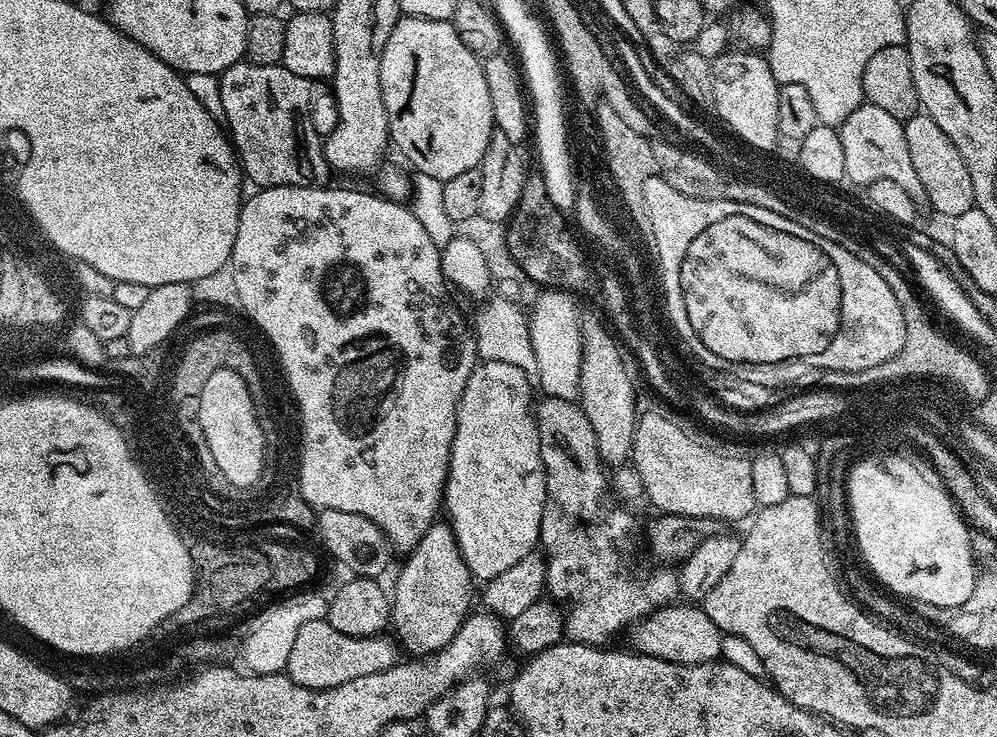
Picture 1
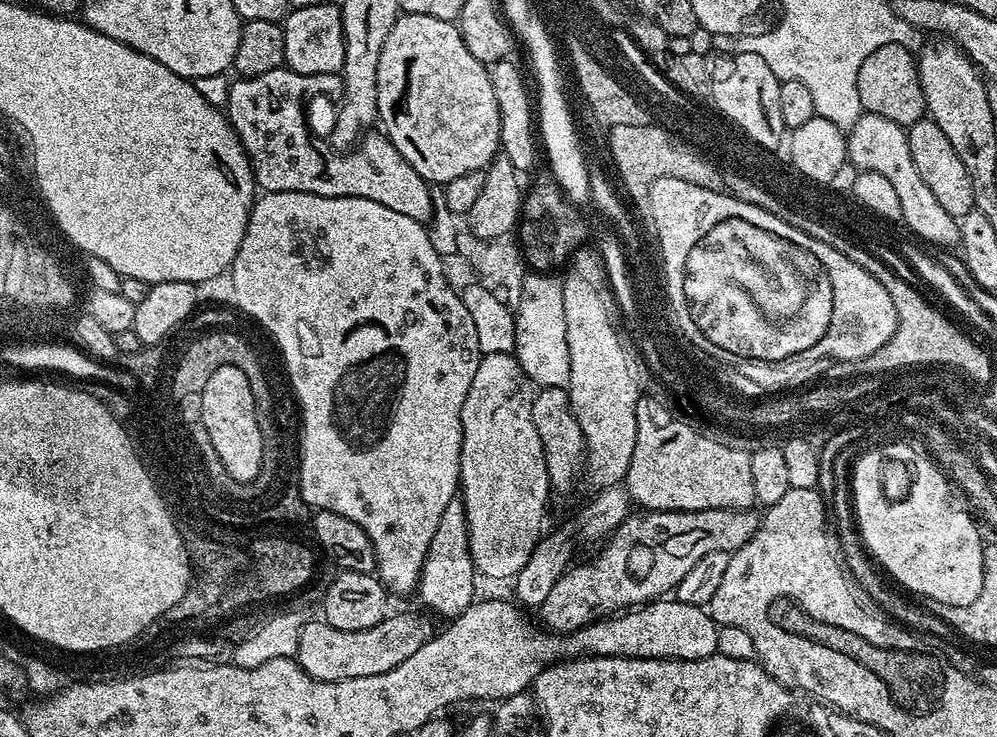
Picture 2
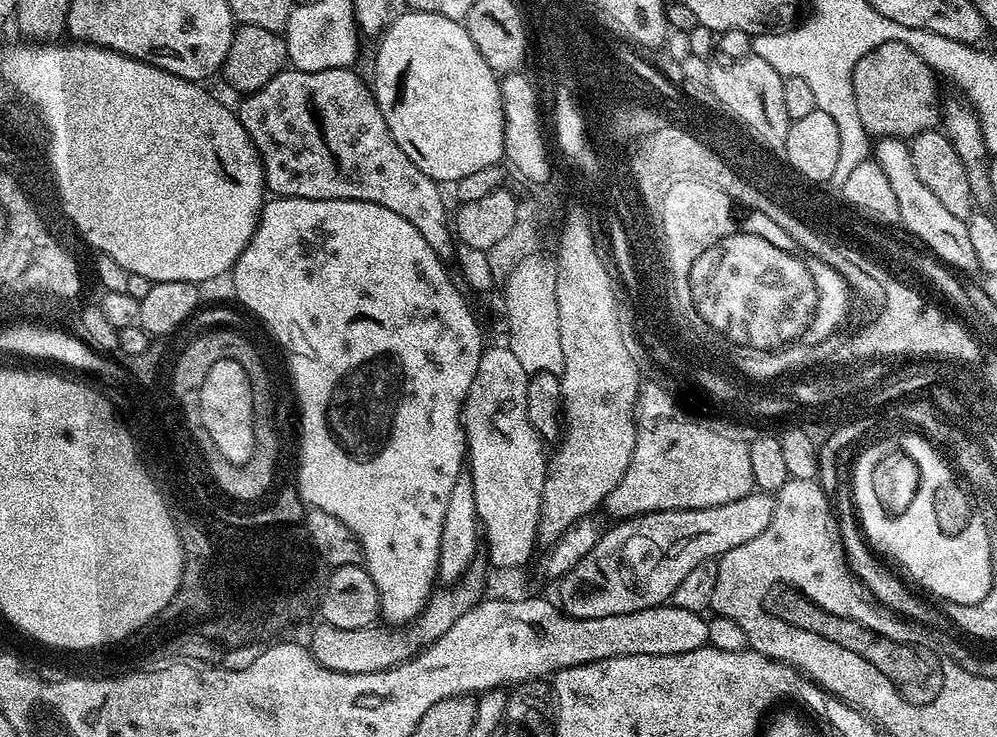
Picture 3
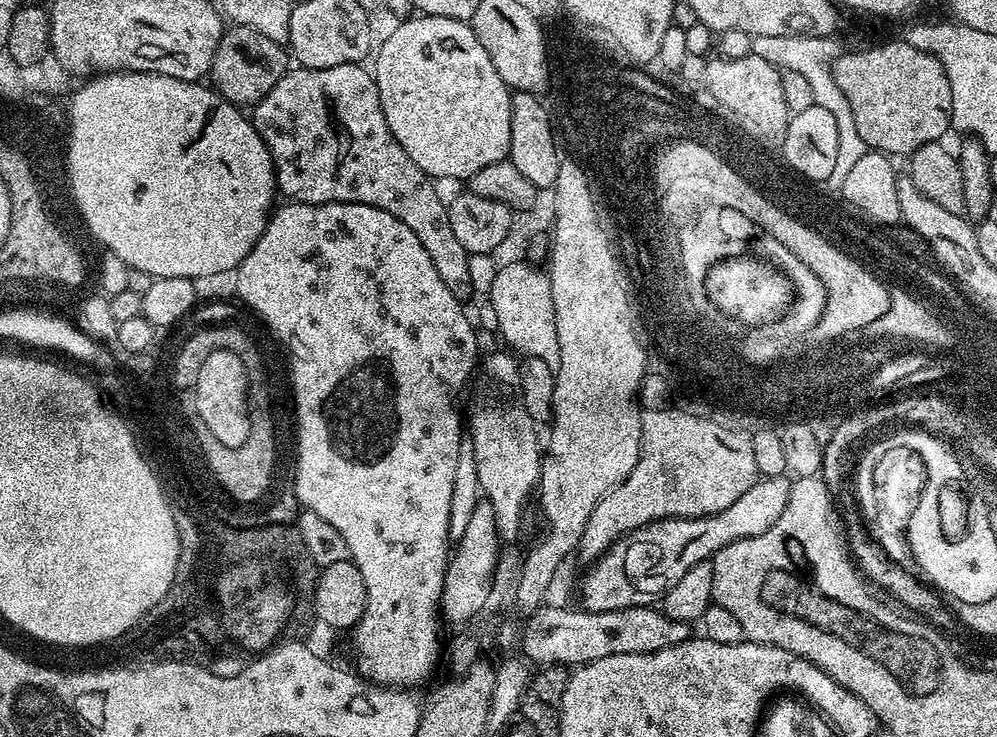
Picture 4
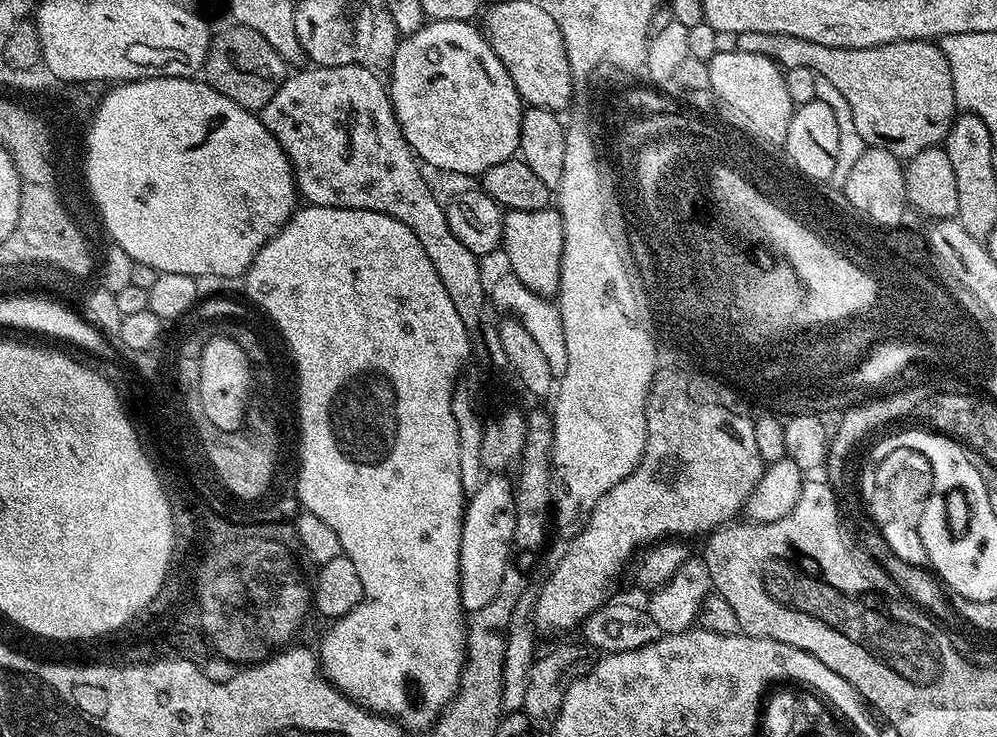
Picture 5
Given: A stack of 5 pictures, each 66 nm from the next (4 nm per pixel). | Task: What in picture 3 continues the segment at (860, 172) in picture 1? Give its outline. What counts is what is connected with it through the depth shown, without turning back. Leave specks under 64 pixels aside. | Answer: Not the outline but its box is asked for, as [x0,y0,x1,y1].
[874,136,980,273]

